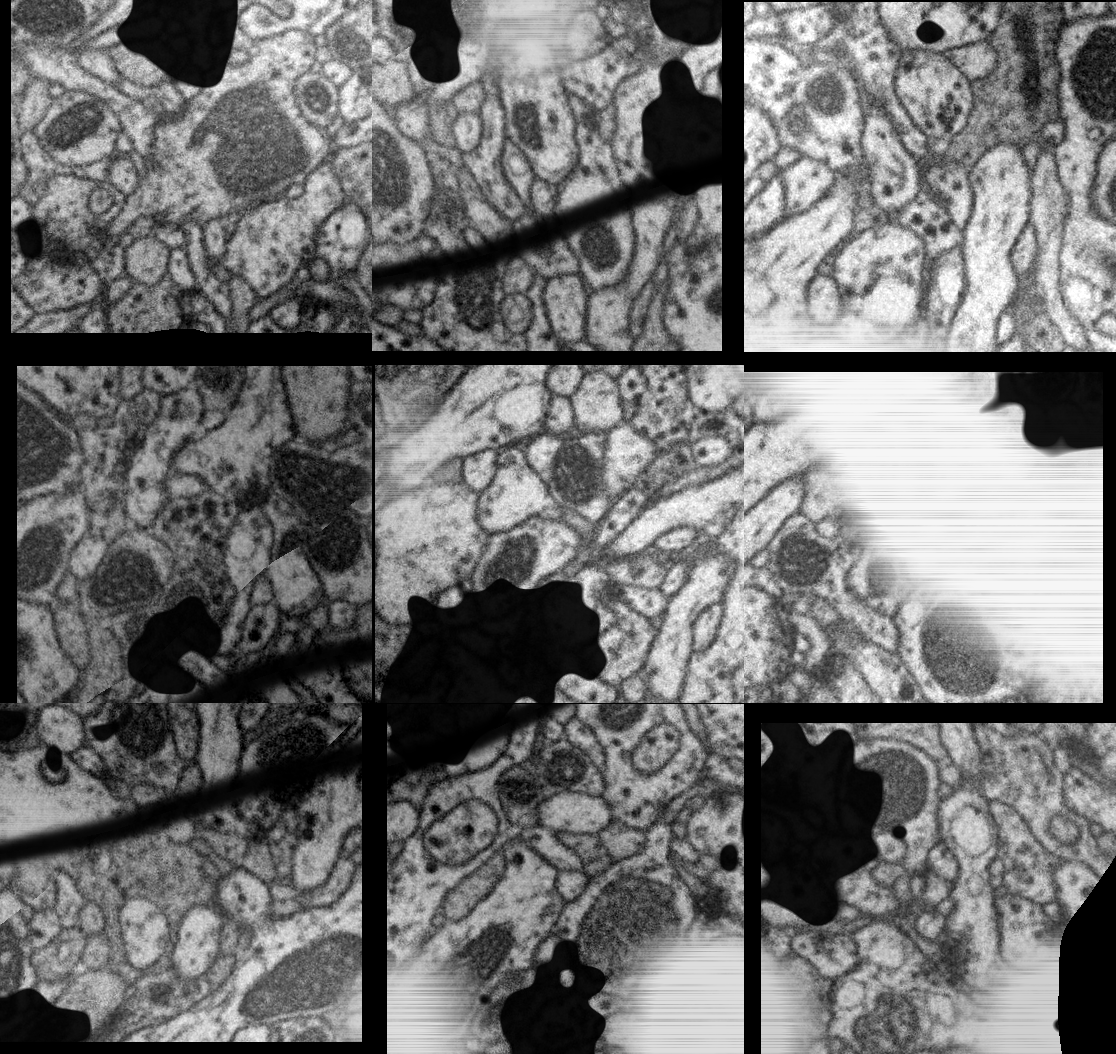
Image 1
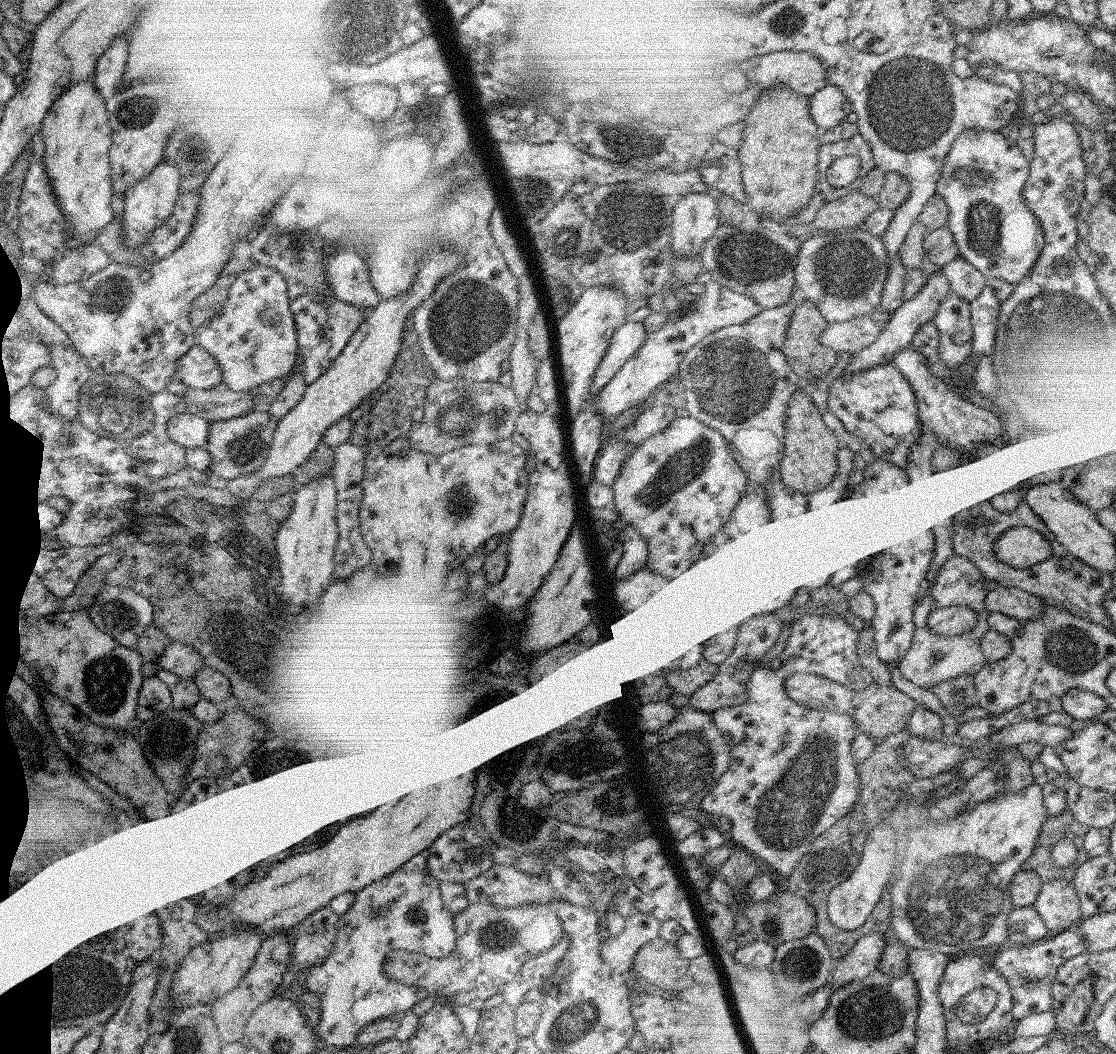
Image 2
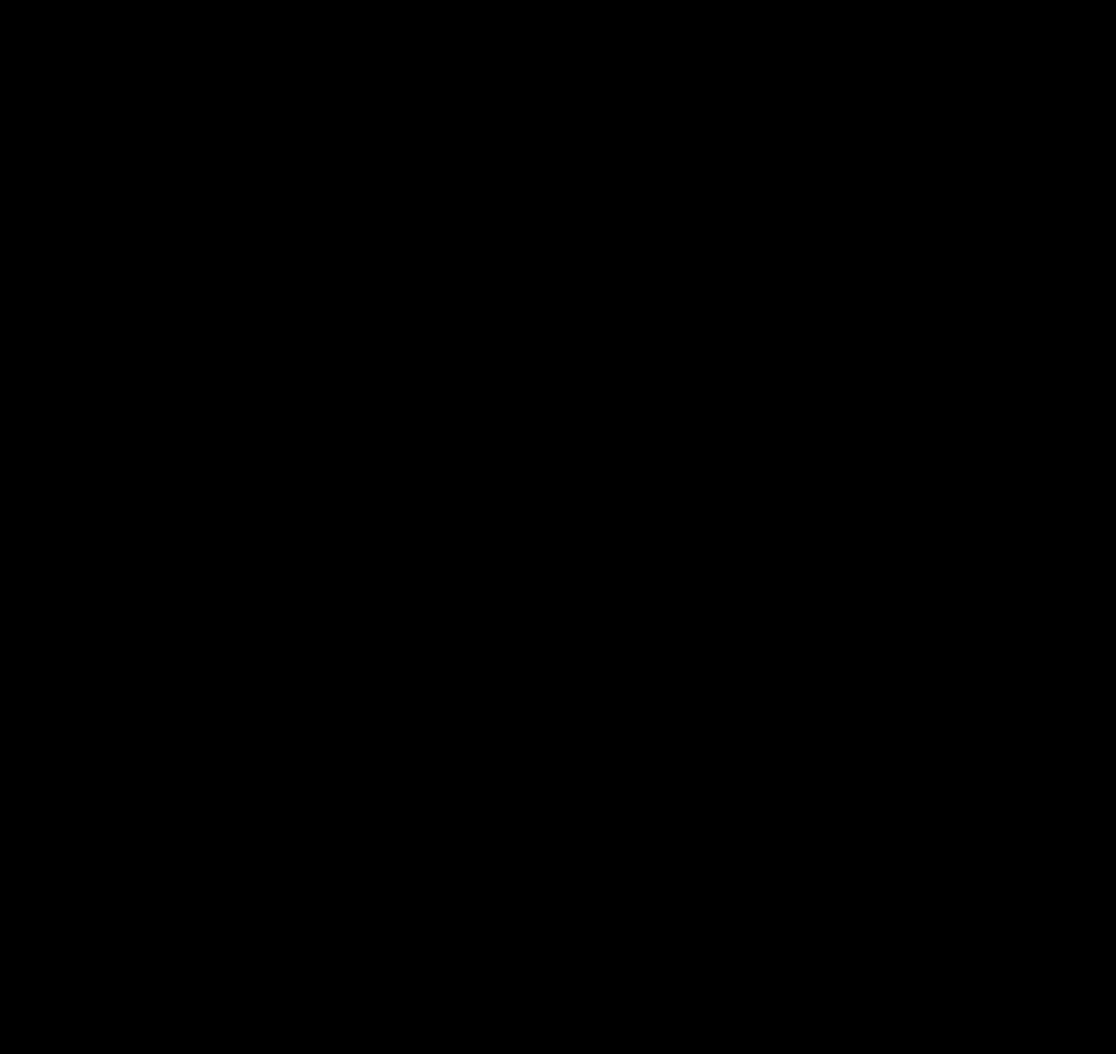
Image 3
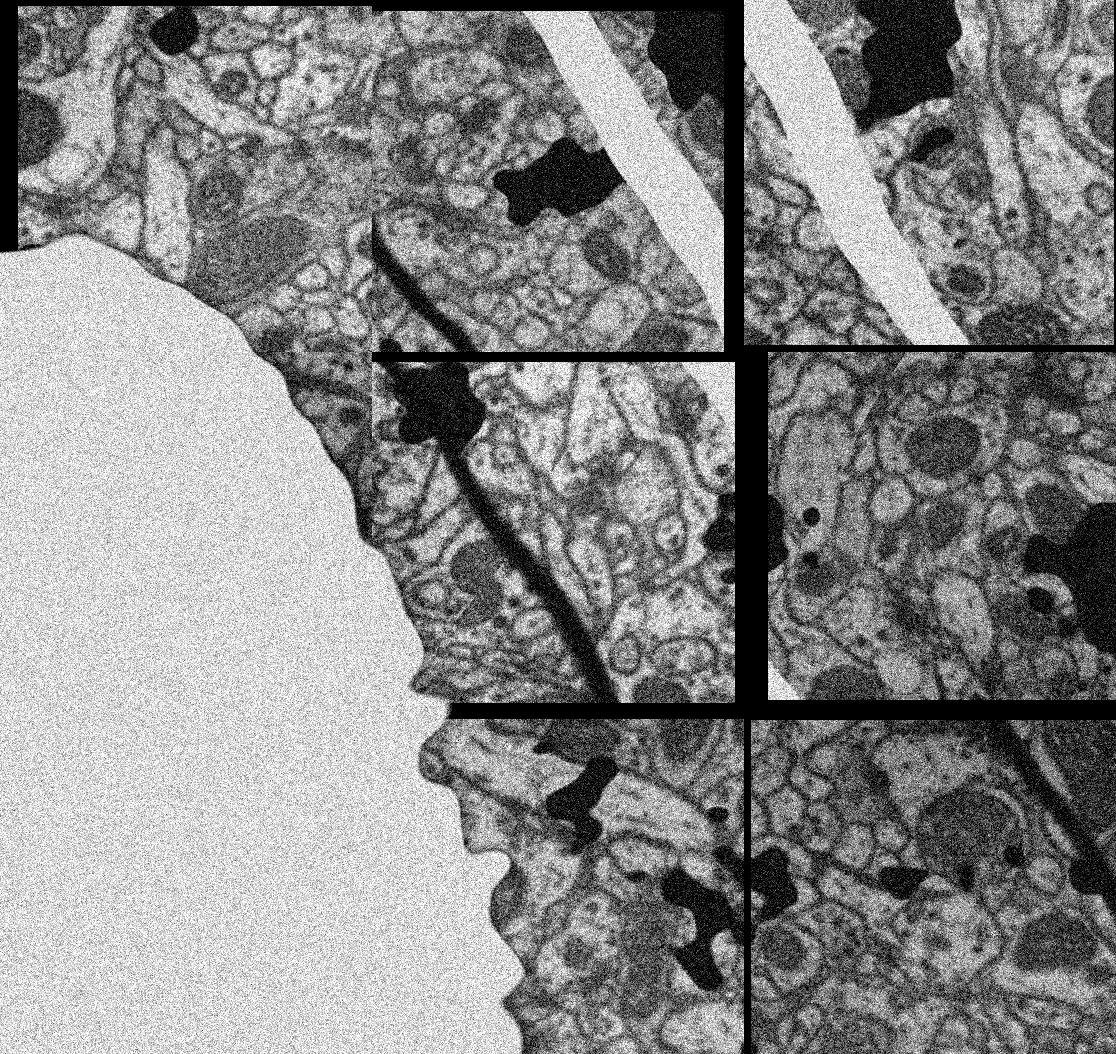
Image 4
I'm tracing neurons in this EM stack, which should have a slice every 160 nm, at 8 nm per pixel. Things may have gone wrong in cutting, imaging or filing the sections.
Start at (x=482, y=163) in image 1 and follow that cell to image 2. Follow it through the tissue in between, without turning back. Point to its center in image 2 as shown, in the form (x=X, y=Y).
(x=916, y=312)

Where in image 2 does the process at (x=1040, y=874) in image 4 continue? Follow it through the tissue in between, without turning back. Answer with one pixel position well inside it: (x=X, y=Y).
(x=863, y=961)

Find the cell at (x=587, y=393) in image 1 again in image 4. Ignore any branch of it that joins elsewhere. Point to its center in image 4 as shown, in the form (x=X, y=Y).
(x=855, y=847)

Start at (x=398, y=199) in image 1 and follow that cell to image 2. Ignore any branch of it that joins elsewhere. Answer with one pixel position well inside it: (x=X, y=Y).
(x=845, y=273)

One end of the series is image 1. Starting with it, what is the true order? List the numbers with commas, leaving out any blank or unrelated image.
1, 2, 4

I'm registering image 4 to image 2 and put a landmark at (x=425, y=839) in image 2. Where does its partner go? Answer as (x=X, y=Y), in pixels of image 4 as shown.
(x=451, y=761)

